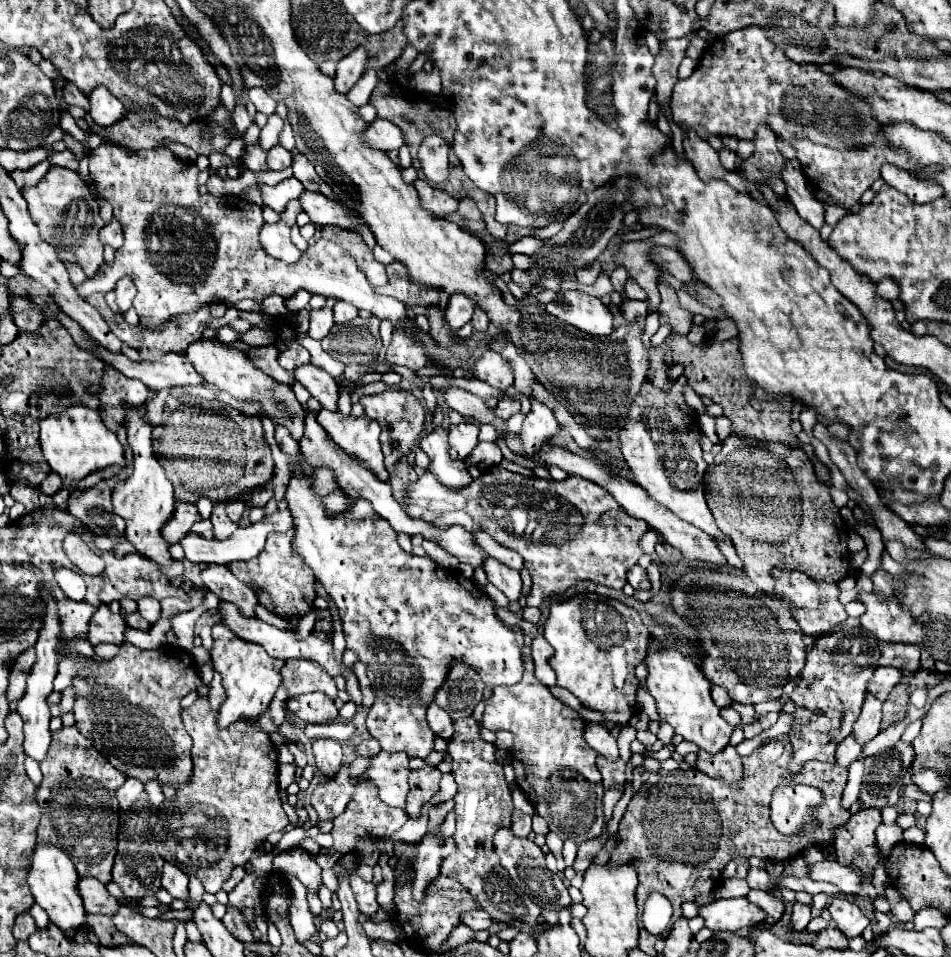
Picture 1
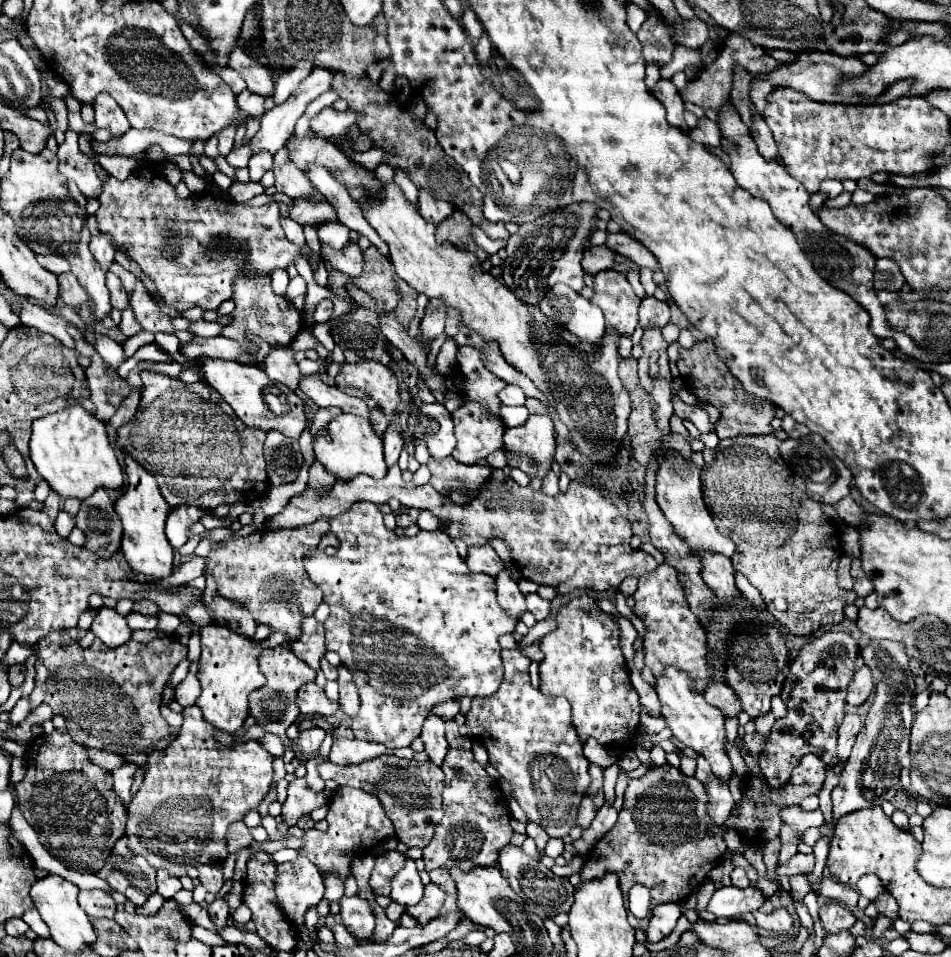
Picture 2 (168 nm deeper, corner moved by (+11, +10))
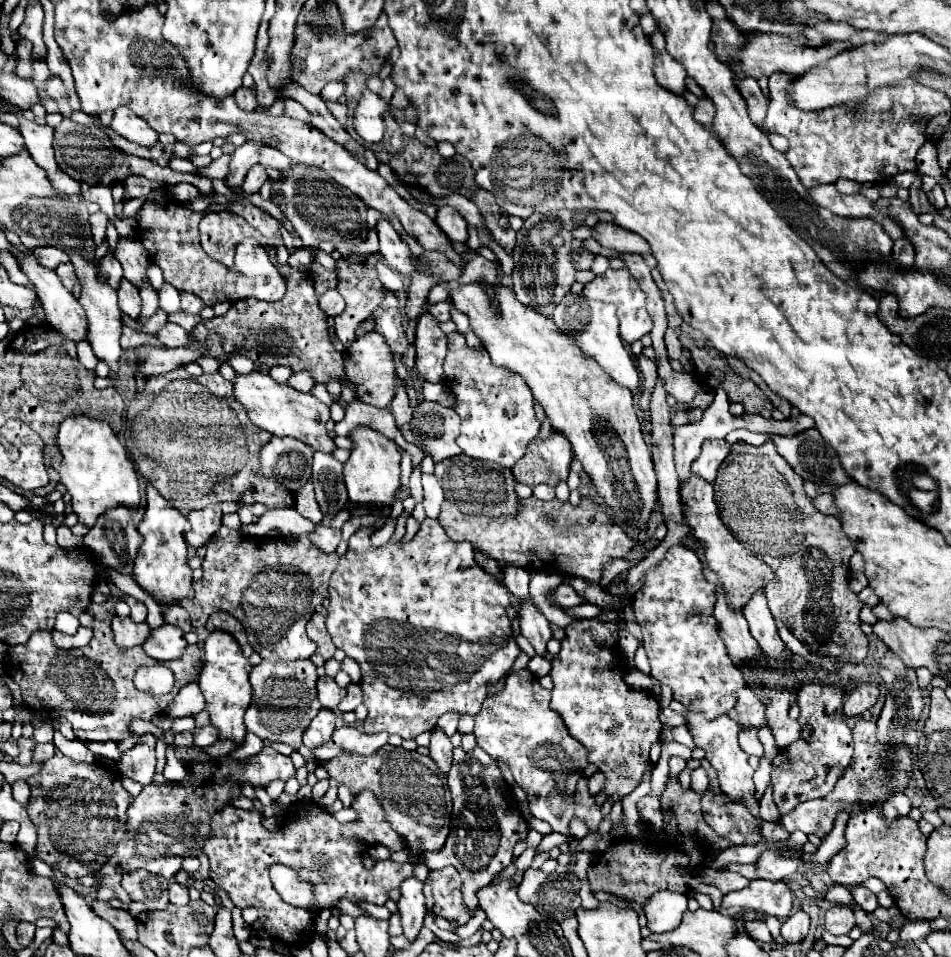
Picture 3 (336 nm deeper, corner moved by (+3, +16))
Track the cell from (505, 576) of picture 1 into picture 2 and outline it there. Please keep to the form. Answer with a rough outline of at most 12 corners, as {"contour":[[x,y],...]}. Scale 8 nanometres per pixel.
{"contour":[[507,570],[497,574],[499,604],[519,618],[527,610],[525,596]]}

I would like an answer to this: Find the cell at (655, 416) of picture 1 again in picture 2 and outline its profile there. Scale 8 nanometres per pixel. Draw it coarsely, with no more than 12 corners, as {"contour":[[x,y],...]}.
{"contour":[[621,362],[631,458],[657,460],[655,498],[693,548],[733,556],[681,434],[663,438],[637,362]]}

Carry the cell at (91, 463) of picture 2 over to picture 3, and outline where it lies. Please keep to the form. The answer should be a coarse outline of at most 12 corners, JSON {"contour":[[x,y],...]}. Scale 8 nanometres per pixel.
{"contour":[[107,422],[59,426],[59,476],[81,524],[141,506],[135,466]]}

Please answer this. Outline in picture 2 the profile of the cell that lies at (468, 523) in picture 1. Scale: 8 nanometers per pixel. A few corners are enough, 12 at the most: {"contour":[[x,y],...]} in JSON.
{"contour":[[419,510],[396,516],[397,526],[407,528],[417,522]]}

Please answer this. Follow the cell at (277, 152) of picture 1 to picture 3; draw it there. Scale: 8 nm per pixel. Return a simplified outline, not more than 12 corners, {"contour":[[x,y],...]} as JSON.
{"contour":[[261,164],[249,170],[239,188],[245,194],[255,194],[267,180]]}

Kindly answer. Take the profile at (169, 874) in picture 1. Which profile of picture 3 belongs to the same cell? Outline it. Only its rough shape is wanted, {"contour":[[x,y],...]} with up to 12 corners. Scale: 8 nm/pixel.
{"contour":[[171,882],[169,902],[175,906],[189,904],[187,888]]}

